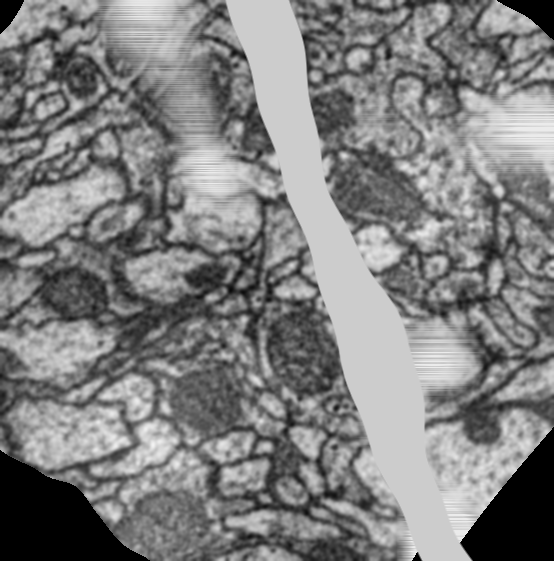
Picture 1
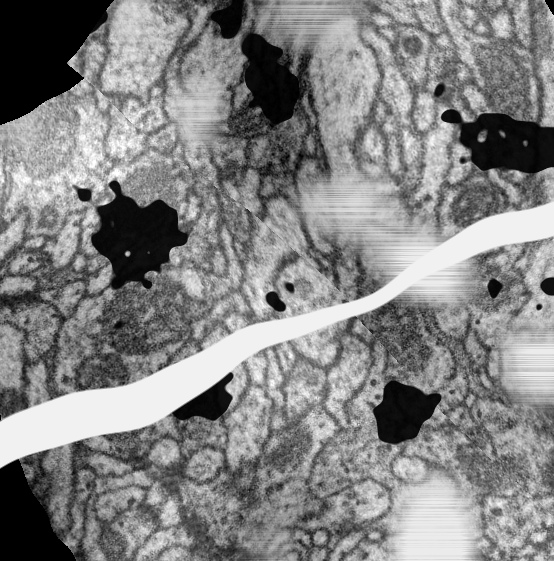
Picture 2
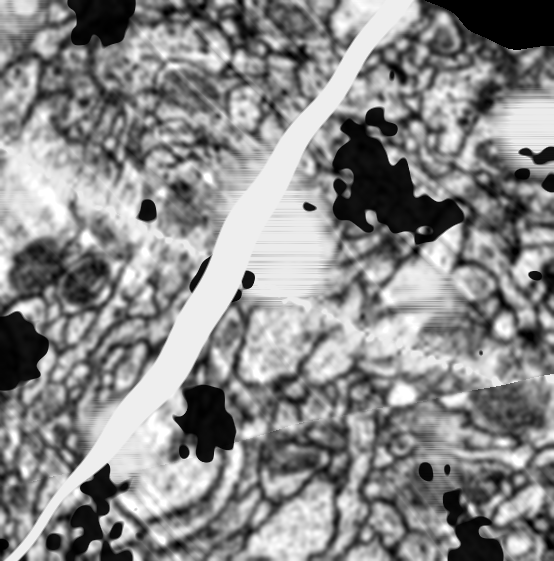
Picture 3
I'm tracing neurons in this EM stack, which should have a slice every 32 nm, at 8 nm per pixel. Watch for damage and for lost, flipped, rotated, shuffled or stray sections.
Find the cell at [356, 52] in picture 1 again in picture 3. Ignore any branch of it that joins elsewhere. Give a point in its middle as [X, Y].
[272, 135]

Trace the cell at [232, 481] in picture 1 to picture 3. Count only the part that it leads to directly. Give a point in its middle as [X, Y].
[529, 503]

